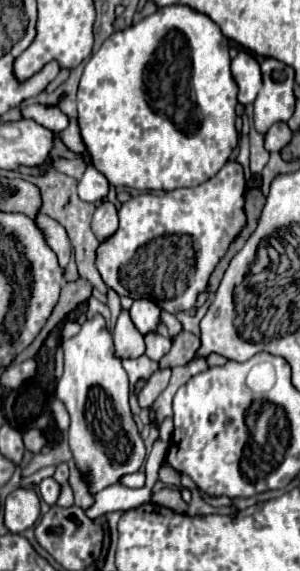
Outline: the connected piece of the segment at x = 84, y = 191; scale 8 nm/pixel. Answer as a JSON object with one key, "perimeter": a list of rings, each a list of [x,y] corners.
{"perimeter":[[[93,165],[87,167],[83,179],[79,181],[79,197],[83,201],[99,201],[107,195],[109,191],[109,181],[105,179],[103,173],[99,173]]]}

